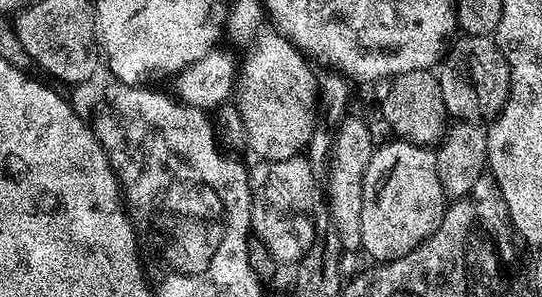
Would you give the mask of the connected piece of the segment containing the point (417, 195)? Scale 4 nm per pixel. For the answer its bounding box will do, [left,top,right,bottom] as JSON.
[361,140,446,264]

